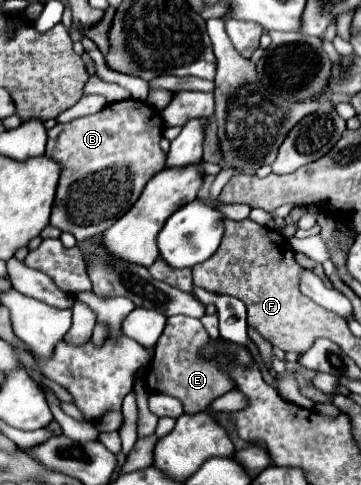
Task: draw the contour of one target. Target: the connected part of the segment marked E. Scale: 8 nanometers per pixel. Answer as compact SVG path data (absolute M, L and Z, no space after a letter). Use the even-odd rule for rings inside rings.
M170 316L156 344L156 354L144 374L146 390L150 394L160 392L160 394L168 394L168 396L182 400L186 414L196 414L196 412L206 410L218 396L234 388L234 380L230 378L226 370L218 368L214 360L200 358L202 348L212 342L214 340L206 334L200 320L188 318L188 316Z

